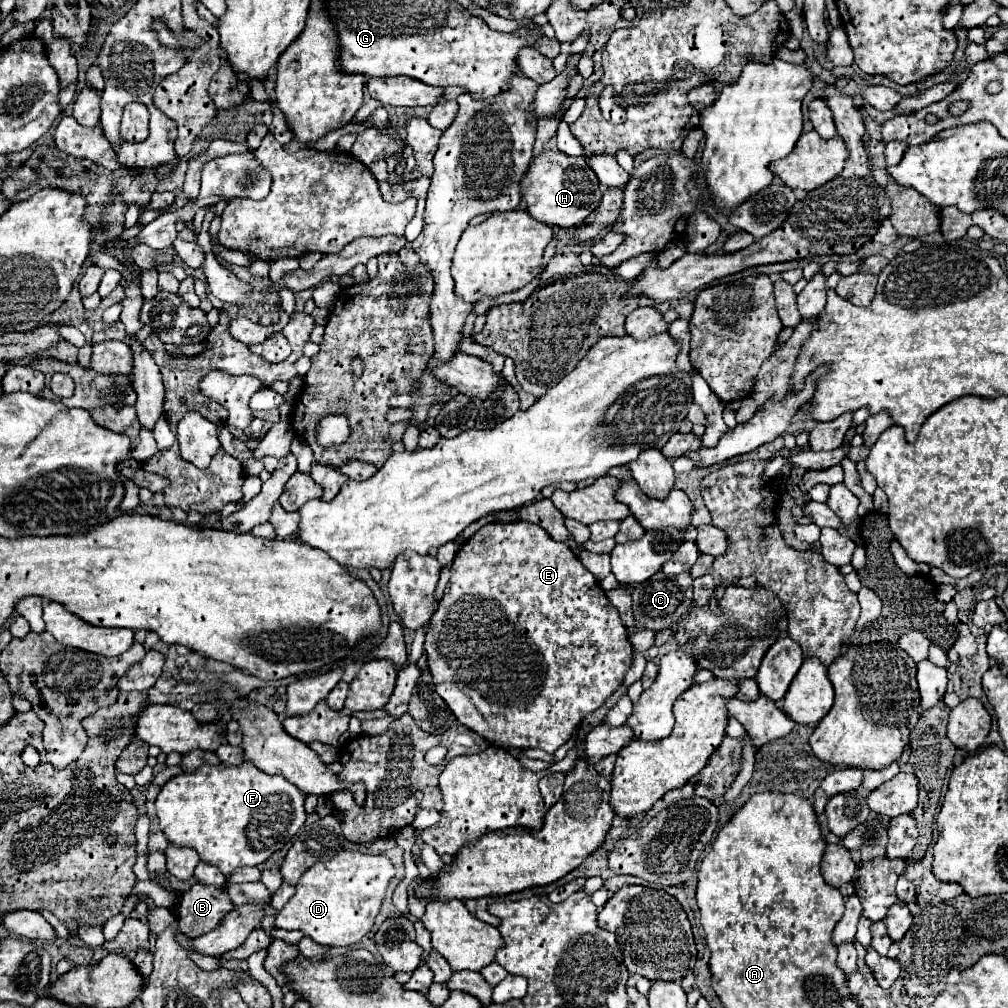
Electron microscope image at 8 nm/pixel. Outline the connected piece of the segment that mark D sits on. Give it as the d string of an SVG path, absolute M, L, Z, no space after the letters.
M342 850L328 862L316 862L306 870L296 886L296 894L276 914L274 928L302 930L324 946L352 946L372 930L374 918L384 900L394 866L386 856Z

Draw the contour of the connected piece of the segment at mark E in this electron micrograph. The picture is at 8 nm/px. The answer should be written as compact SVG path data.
M522 520L508 522L508 524L492 522L490 526L482 526L470 540L466 540L462 544L462 548L458 550L458 554L452 562L450 580L446 584L438 610L430 618L424 650L428 654L430 674L432 674L436 692L450 706L450 710L454 712L454 716L460 724L464 724L466 728L480 734L492 746L498 746L504 750L508 750L508 748L542 748L548 754L554 754L556 748L560 748L562 744L566 744L572 738L574 730L582 724L582 720L590 712L598 710L606 702L606 698L624 682L624 676L626 676L628 668L632 666L632 646L628 642L626 628L618 616L618 610L608 602L608 598L606 598L602 586L596 582L596 578L582 566L582 562L570 550L568 544L550 540L546 530L542 530L540 526L534 526L532 522L522 522Z

